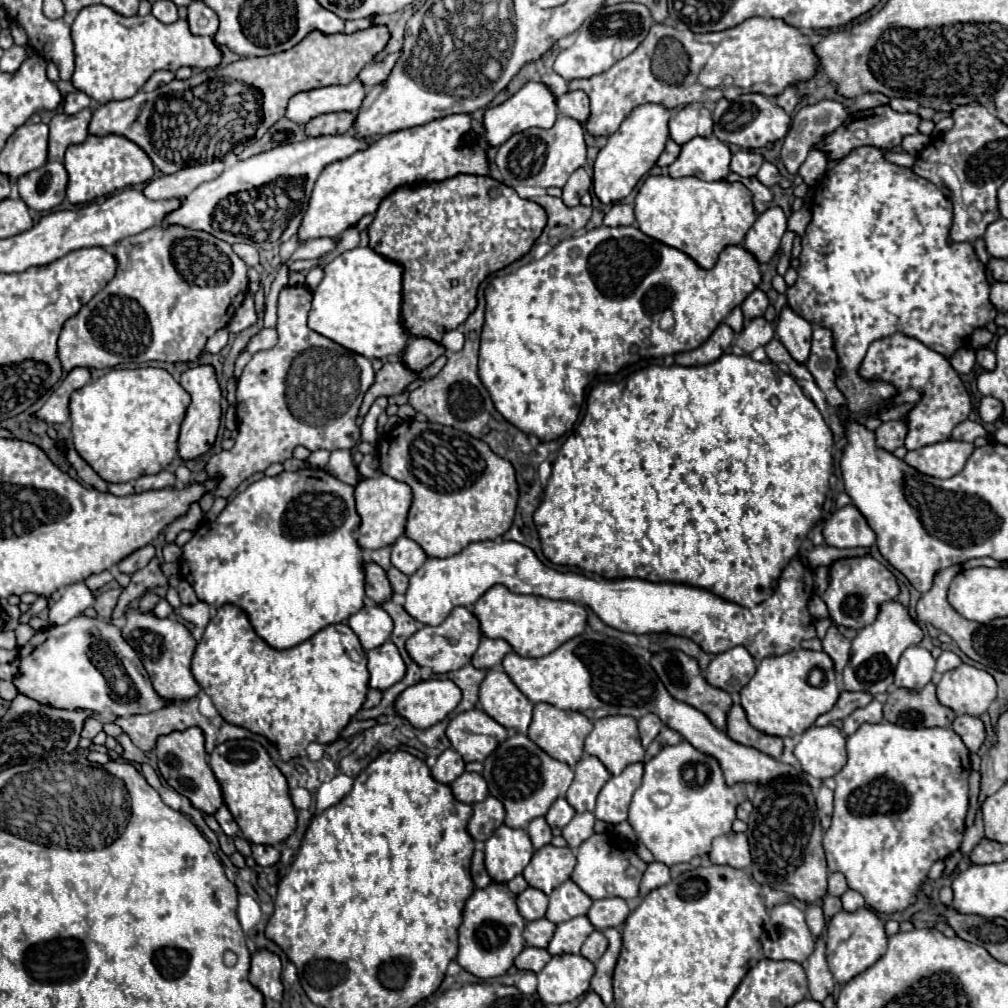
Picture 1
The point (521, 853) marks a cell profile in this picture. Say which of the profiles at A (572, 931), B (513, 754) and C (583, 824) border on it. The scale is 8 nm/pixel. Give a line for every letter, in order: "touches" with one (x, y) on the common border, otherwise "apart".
A: apart
B: touches (513, 827)
C: apart

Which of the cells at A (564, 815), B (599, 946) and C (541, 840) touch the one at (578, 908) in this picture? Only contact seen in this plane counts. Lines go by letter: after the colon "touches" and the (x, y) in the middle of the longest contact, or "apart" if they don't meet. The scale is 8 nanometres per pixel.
A: apart
B: apart
C: apart

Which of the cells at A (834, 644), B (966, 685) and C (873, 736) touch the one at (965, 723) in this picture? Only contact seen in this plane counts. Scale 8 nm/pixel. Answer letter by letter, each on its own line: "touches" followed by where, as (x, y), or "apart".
A: apart
B: touches (969, 715)
C: touches (961, 739)

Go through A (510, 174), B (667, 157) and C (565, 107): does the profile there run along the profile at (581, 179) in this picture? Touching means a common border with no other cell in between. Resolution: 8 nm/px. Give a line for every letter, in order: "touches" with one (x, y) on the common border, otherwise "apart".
A: touches (572, 173)
B: apart
C: apart

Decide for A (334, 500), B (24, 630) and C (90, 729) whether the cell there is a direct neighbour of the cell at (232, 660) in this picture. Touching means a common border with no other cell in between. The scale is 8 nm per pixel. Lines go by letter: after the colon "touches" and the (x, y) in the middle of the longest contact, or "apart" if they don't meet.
A: touches (264, 639)
B: apart
C: apart

